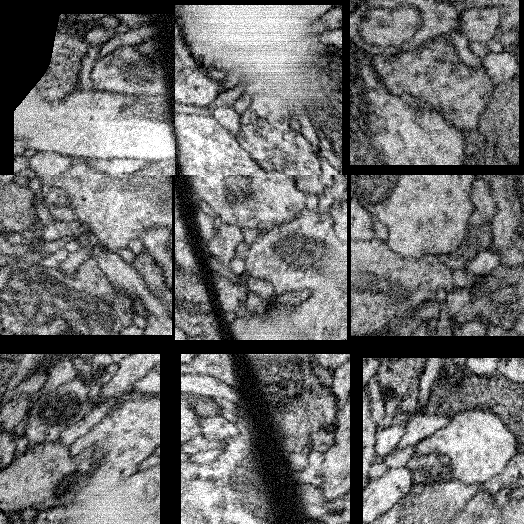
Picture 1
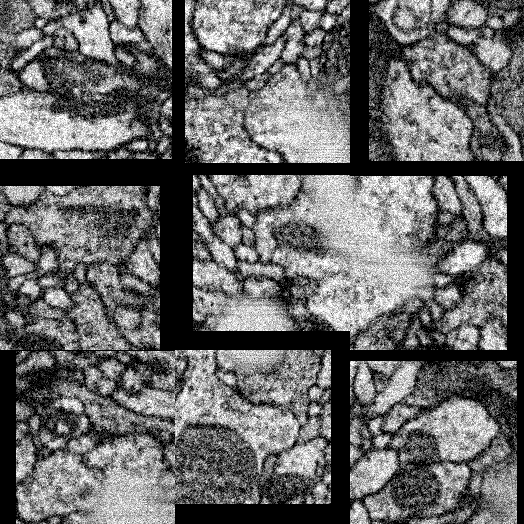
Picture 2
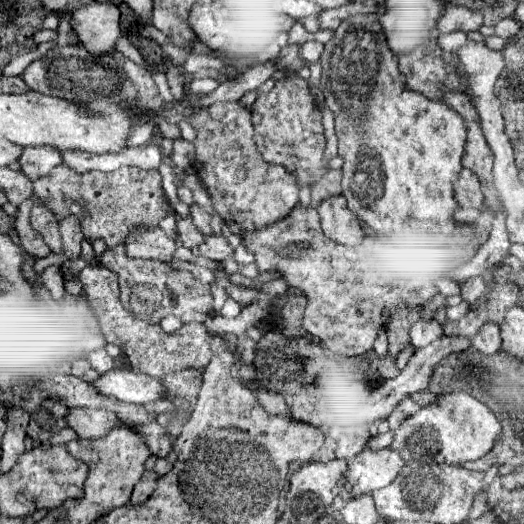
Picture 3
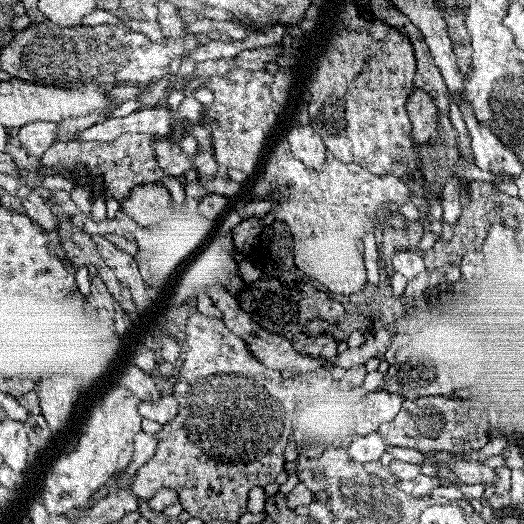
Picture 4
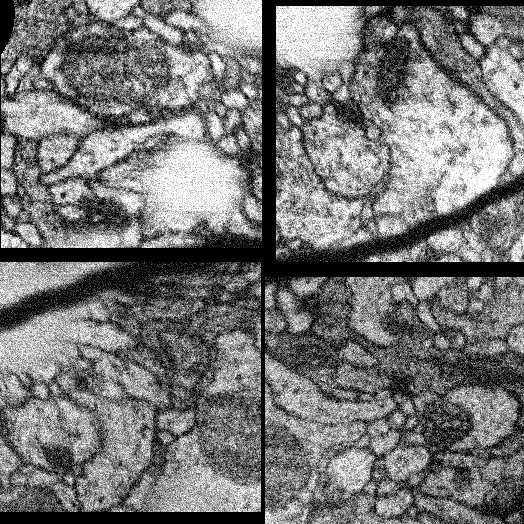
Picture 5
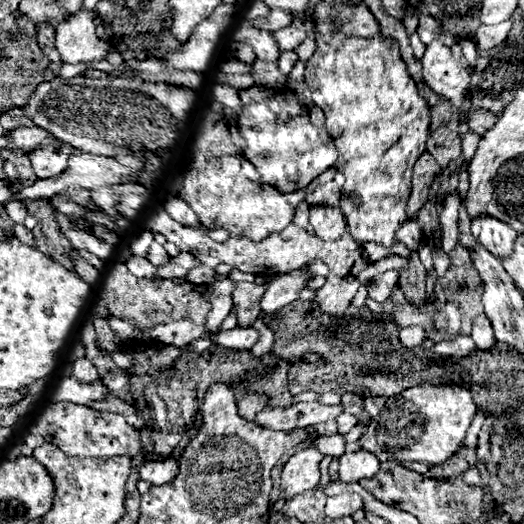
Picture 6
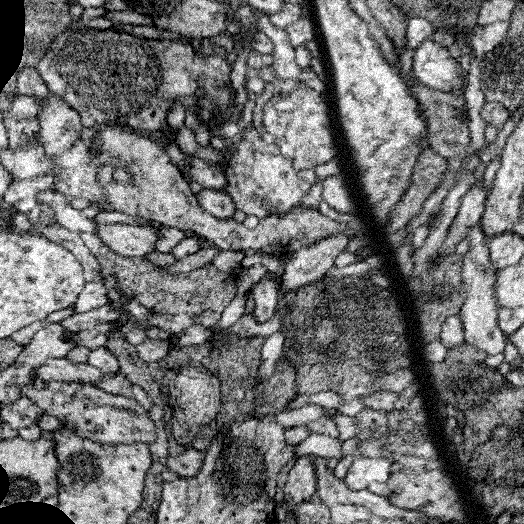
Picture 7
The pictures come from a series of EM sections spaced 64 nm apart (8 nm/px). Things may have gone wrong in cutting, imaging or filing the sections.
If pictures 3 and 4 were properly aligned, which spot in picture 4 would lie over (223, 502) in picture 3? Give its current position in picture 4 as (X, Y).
(232, 446)

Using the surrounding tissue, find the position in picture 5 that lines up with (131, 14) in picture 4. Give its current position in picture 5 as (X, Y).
(165, 28)

